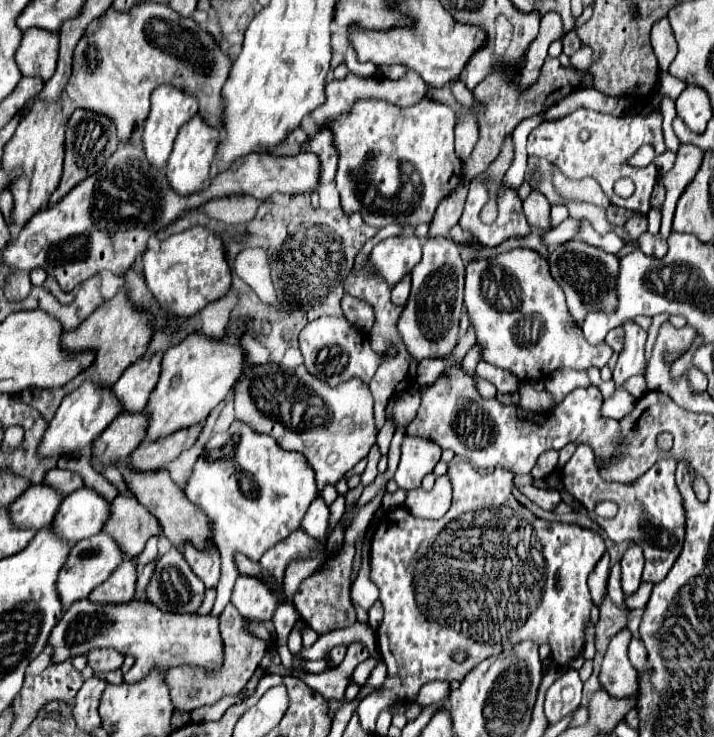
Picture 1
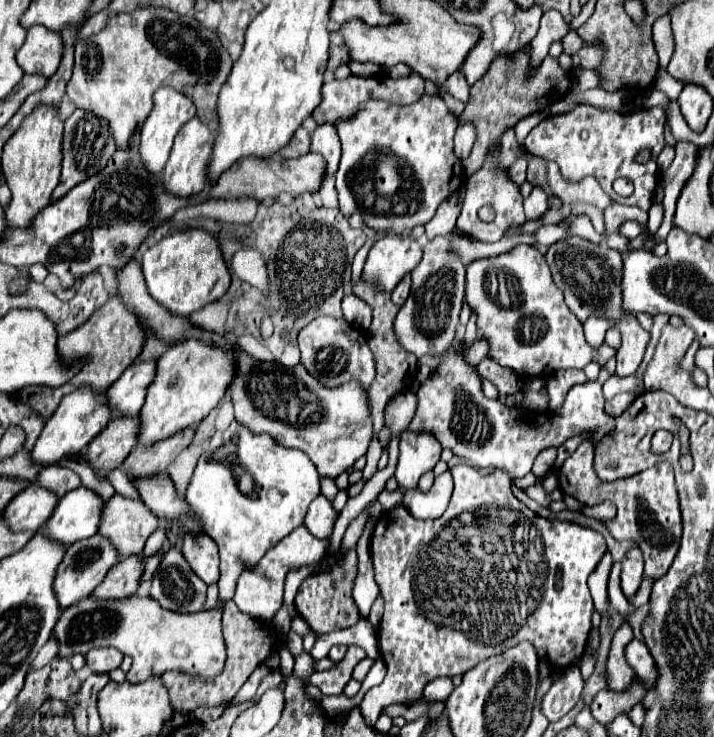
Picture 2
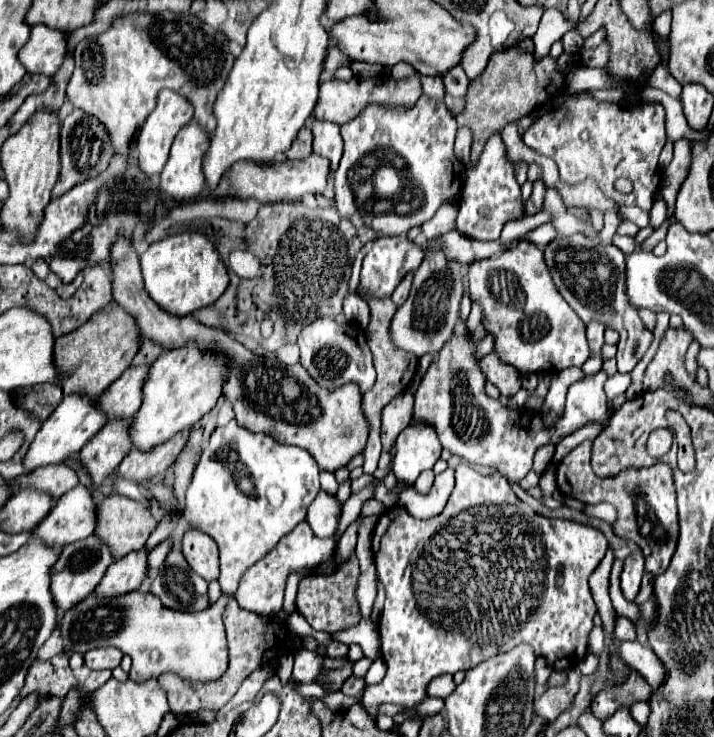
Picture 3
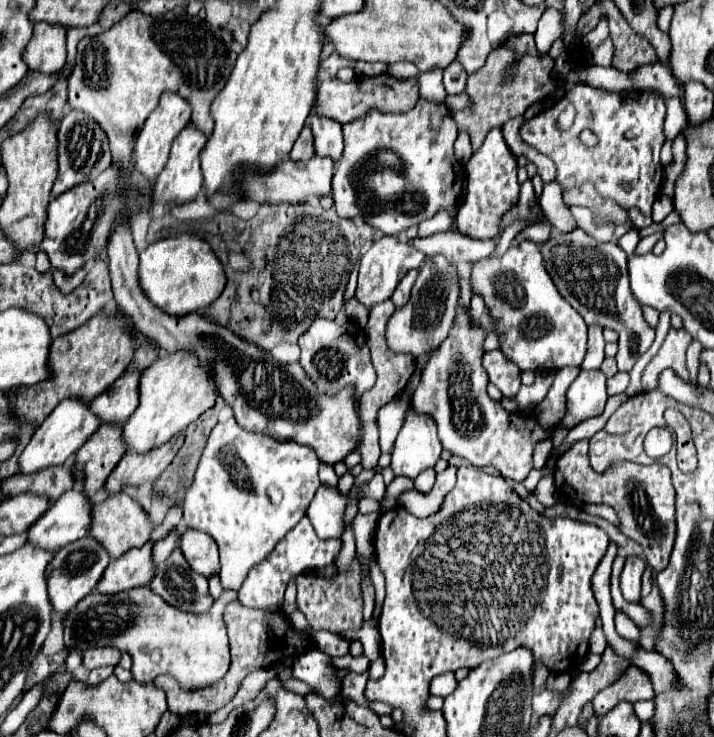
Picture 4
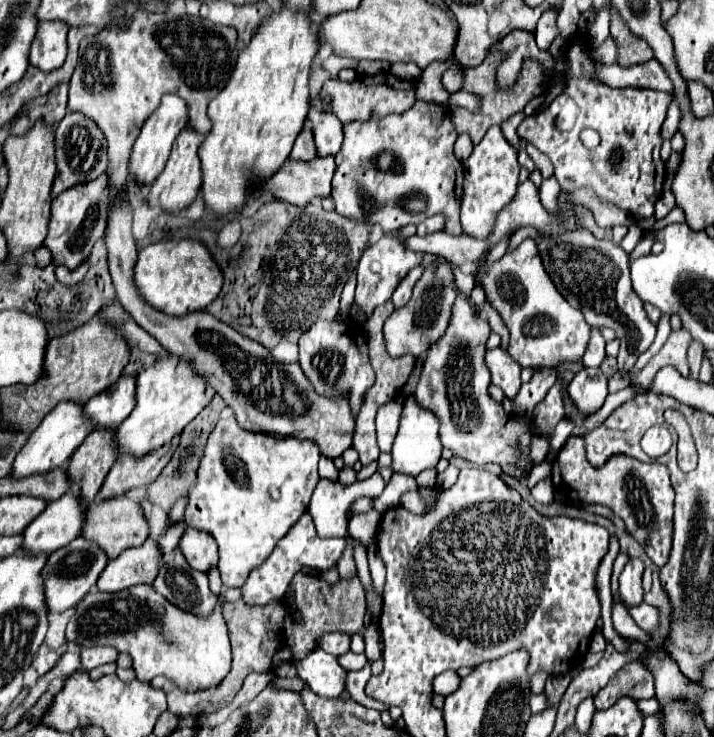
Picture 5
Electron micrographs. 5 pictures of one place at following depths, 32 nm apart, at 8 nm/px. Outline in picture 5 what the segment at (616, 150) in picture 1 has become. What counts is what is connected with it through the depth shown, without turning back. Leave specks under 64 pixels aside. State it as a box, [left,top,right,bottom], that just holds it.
[518,34,674,220]

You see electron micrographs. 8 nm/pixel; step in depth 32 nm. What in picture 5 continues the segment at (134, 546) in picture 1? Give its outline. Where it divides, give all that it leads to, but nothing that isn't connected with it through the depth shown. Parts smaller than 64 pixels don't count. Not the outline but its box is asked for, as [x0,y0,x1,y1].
[82,496,148,558]

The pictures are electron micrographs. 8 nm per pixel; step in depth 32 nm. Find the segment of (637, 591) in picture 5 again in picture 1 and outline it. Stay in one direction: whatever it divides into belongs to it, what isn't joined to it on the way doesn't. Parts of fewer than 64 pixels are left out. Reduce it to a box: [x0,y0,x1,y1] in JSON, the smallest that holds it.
[622,544,644,596]

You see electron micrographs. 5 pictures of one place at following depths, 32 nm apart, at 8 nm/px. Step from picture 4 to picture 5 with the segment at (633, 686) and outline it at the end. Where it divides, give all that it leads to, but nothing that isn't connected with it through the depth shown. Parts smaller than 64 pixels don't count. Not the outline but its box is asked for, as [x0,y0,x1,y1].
[594,658,654,708]

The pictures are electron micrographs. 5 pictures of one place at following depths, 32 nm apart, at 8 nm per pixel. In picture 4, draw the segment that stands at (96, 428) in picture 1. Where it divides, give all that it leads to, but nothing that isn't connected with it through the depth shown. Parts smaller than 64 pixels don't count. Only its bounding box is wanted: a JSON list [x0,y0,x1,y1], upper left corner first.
[18,400,100,474]

